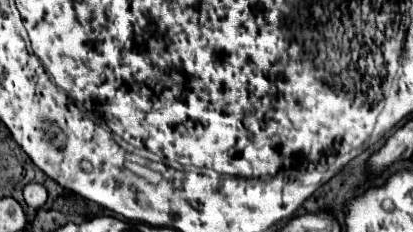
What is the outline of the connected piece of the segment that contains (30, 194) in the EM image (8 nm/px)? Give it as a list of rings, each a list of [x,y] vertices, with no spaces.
[[[34,183],[34,185],[26,185],[24,187],[24,201],[26,201],[26,205],[30,209],[42,207],[46,203],[46,199],[48,199],[48,193],[46,193],[46,189],[42,185]]]

